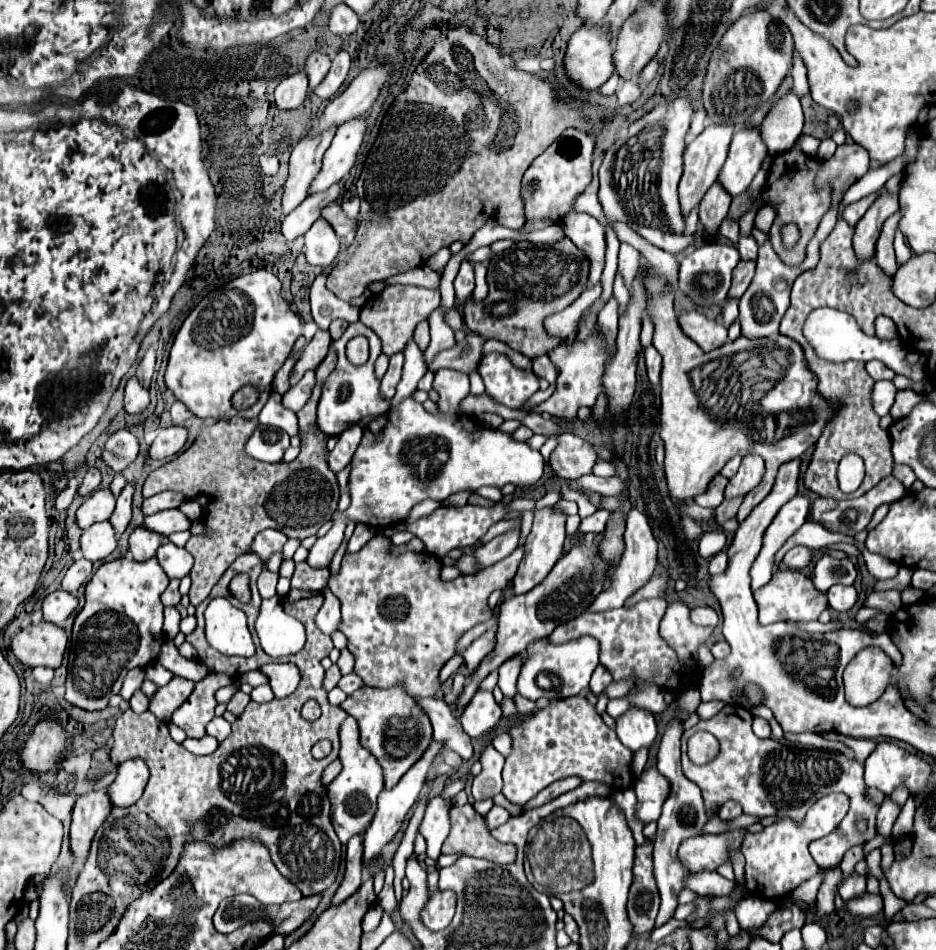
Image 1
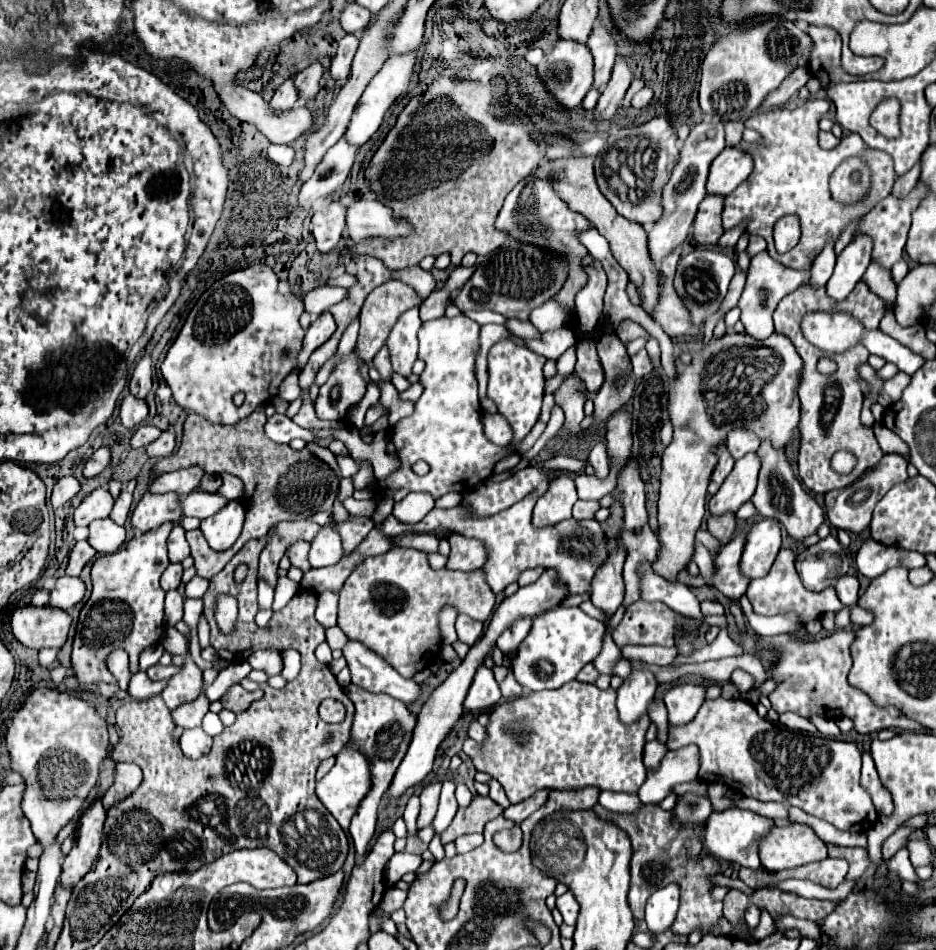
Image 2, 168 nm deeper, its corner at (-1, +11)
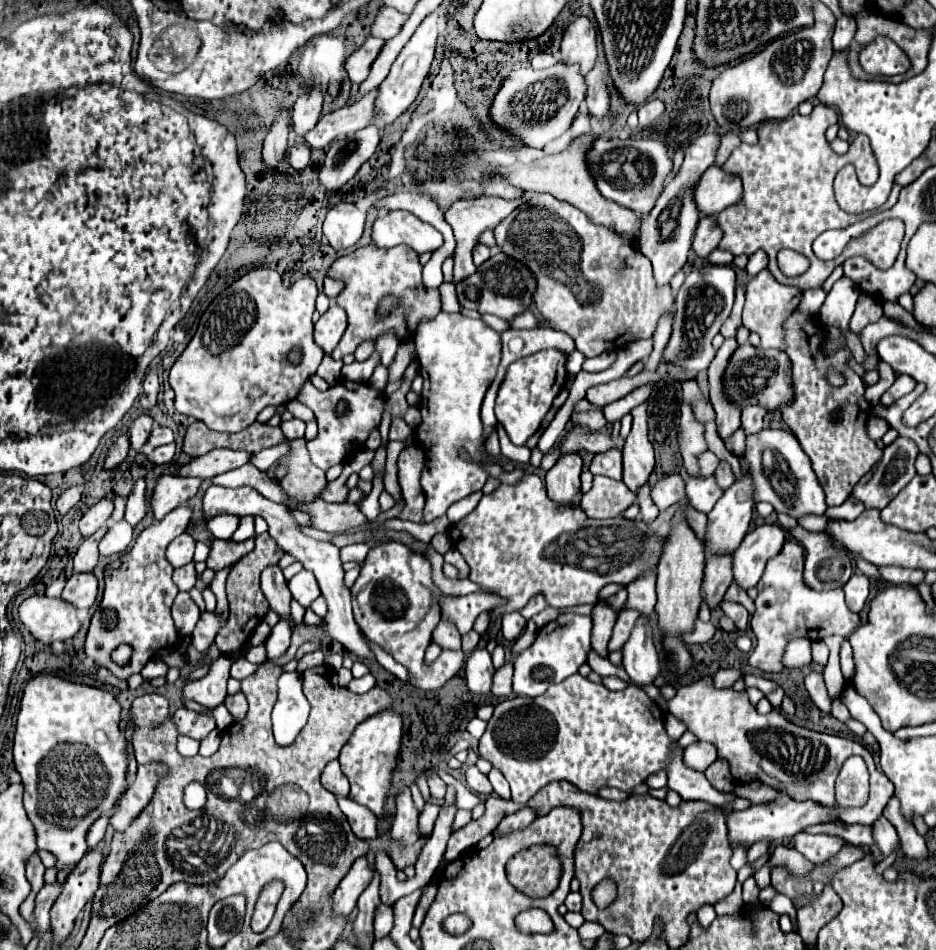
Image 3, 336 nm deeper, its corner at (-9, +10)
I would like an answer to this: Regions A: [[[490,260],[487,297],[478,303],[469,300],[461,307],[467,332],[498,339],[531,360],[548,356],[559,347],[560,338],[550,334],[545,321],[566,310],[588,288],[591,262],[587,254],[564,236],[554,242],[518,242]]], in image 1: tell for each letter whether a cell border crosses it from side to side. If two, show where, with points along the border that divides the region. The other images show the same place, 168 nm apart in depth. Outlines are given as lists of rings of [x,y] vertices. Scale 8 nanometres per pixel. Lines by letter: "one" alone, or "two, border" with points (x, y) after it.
A: one

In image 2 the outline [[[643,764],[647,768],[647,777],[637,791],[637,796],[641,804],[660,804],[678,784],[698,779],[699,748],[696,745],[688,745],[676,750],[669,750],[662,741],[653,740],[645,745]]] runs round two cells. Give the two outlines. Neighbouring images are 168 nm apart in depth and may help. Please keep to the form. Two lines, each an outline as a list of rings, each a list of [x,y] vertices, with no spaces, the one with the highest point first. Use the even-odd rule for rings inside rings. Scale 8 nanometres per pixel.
[[[662,741],[647,742],[643,753],[643,764],[645,764],[647,771],[656,770],[661,760],[664,759],[666,752],[668,752],[668,747]]]
[[[688,745],[666,752],[658,768],[647,771],[646,780],[637,791],[641,804],[660,804],[678,784],[698,779],[699,748]]]

